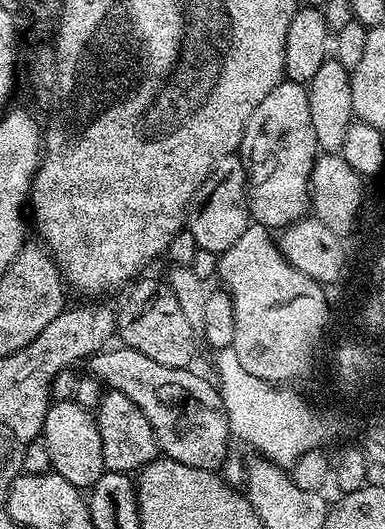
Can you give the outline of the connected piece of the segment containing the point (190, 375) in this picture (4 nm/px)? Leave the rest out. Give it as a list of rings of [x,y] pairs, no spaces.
[[[123,344],[117,347],[117,350],[104,348],[88,358],[87,373],[103,382],[108,390],[130,396],[130,400],[146,412],[146,420],[156,429],[159,449],[167,457],[190,468],[219,471],[229,457],[230,443],[228,413],[224,411],[219,389],[202,375],[195,374],[195,369],[168,368],[134,348]]]

